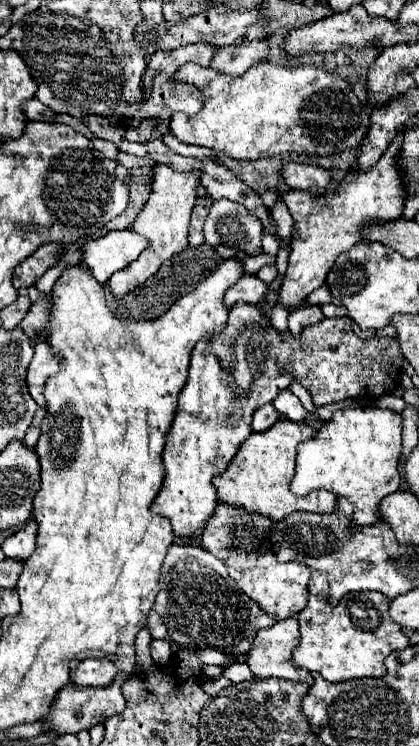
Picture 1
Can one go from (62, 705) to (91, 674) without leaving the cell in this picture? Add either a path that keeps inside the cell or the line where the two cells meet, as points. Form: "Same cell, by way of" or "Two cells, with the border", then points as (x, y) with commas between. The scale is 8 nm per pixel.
Two cells, with the border (69, 683), (73, 683), (75, 686), (80, 686), (83, 688), (106, 688), (107, 686), (110, 686), (112, 684), (112, 681), (115, 680), (118, 673)

